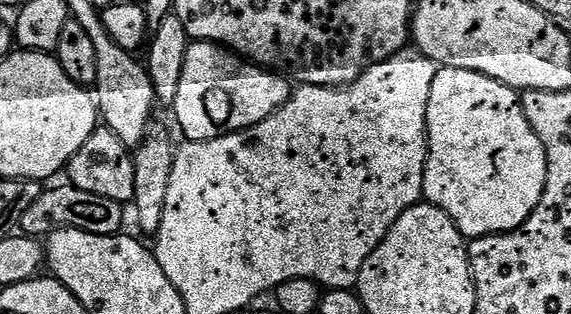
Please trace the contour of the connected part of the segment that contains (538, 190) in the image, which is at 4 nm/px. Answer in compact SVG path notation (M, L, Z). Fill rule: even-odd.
M444 67L436 70L433 77L433 85L429 89L429 105L427 106L427 164L423 174L423 199L432 203L437 209L441 209L457 225L457 229L468 240L479 239L482 235L502 235L505 231L515 231L537 209L537 205L543 196L545 189L545 177L547 176L547 158L545 149L541 145L541 137L533 133L529 121L523 112L520 92L514 87L506 87L504 83L496 79L485 77L476 71L465 69L453 69Z

